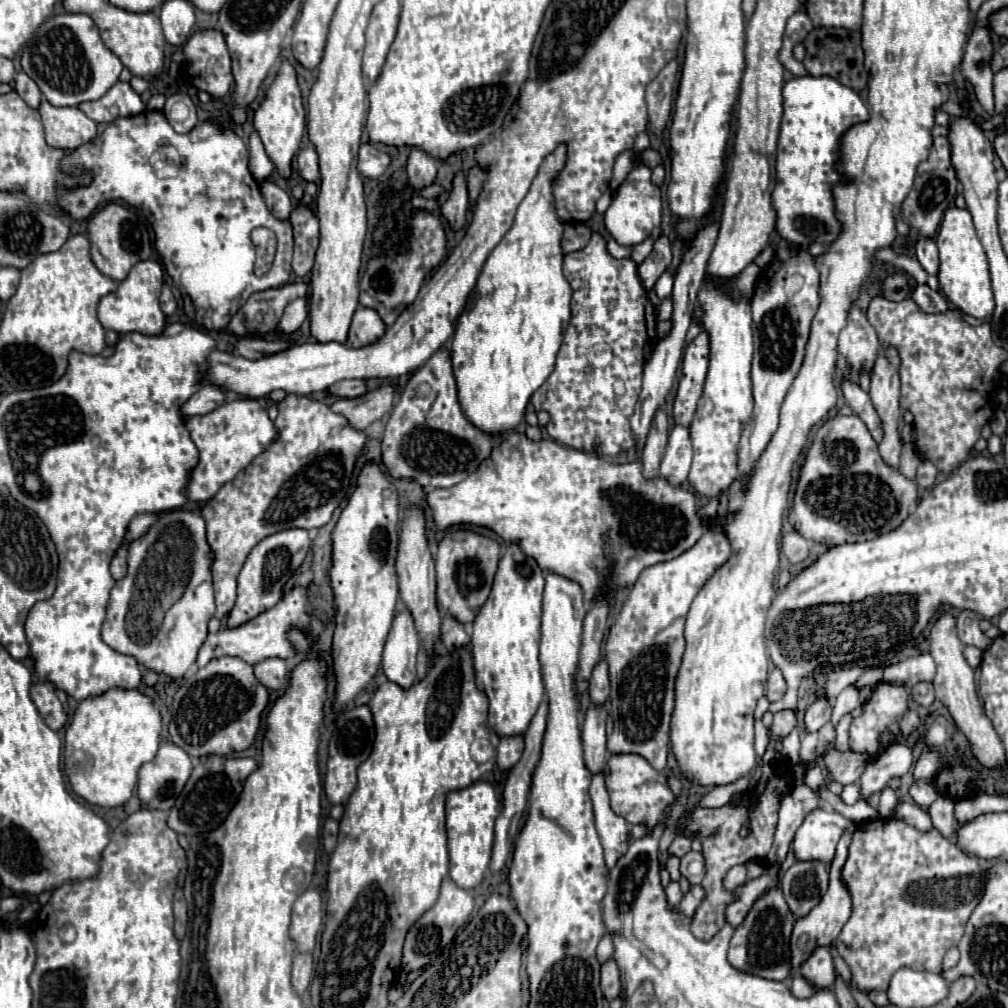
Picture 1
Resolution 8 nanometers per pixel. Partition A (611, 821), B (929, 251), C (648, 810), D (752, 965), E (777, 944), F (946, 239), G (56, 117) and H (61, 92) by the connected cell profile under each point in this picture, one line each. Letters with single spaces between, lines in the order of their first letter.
A
B
C
D E
F
G
H

